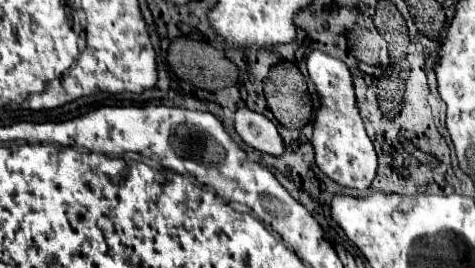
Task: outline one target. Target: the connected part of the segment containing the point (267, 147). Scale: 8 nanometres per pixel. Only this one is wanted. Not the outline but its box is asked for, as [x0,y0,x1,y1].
[235,109,285,157]

